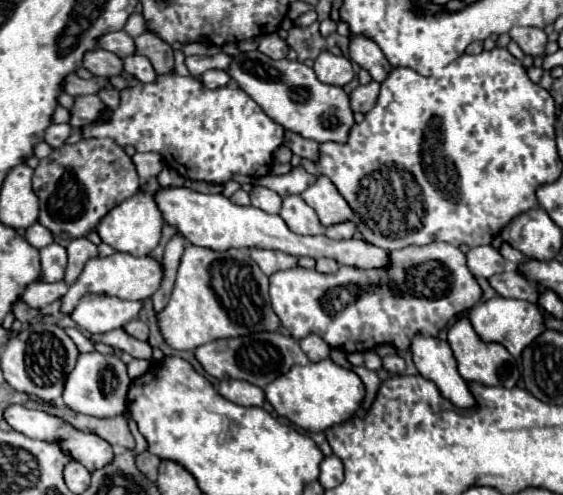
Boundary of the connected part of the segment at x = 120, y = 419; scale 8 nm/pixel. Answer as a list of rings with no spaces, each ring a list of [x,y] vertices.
[[[69,409],[69,423],[85,433],[95,433],[95,435],[103,437],[115,449],[133,449],[135,447],[135,439],[127,427],[127,421],[123,415],[117,415],[111,419],[97,419],[97,417],[81,415],[81,413],[75,413]]]

